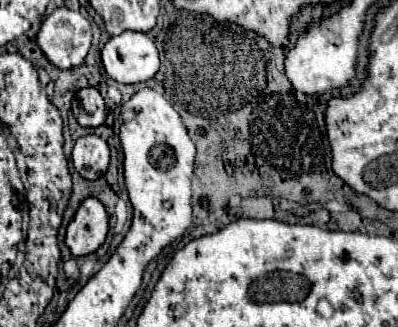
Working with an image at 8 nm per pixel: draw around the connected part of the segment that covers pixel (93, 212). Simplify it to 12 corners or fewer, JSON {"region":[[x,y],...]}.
{"region":[[87,197],[67,225],[65,243],[75,257],[103,245],[109,217]]}

